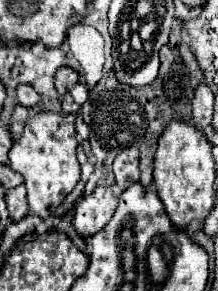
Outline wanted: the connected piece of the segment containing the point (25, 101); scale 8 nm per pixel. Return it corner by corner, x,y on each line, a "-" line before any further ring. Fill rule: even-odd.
19,84
17,86
17,102
25,108
35,108
39,104
39,94
29,84

